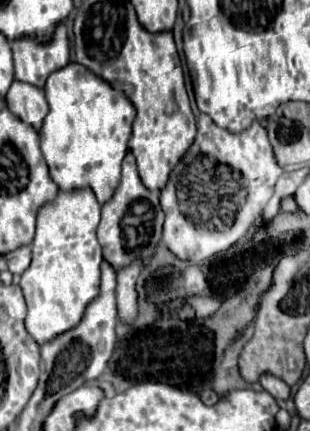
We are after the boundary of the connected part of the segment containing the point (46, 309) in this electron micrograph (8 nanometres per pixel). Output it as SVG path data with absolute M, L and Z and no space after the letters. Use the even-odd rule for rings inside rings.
M90 187L58 191L54 201L40 207L32 239L32 263L22 273L20 287L28 305L26 329L38 345L80 323L84 307L98 295L102 249L96 239L100 203Z

